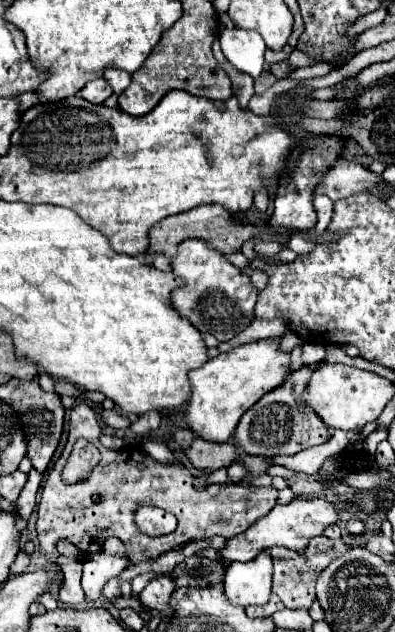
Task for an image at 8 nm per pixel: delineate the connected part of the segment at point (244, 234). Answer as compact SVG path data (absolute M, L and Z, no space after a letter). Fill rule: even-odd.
M198 206L186 214L178 214L178 216L168 216L164 218L160 224L152 226L150 228L150 248L146 252L146 264L152 266L154 262L154 256L156 254L164 254L166 258L174 258L176 256L176 248L180 242L188 240L188 238L200 238L204 242L208 242L212 248L218 248L222 250L224 254L234 254L234 252L240 252L242 246L258 236L262 232L260 226L254 226L254 224L242 224L242 222L236 222L226 208L222 206Z

